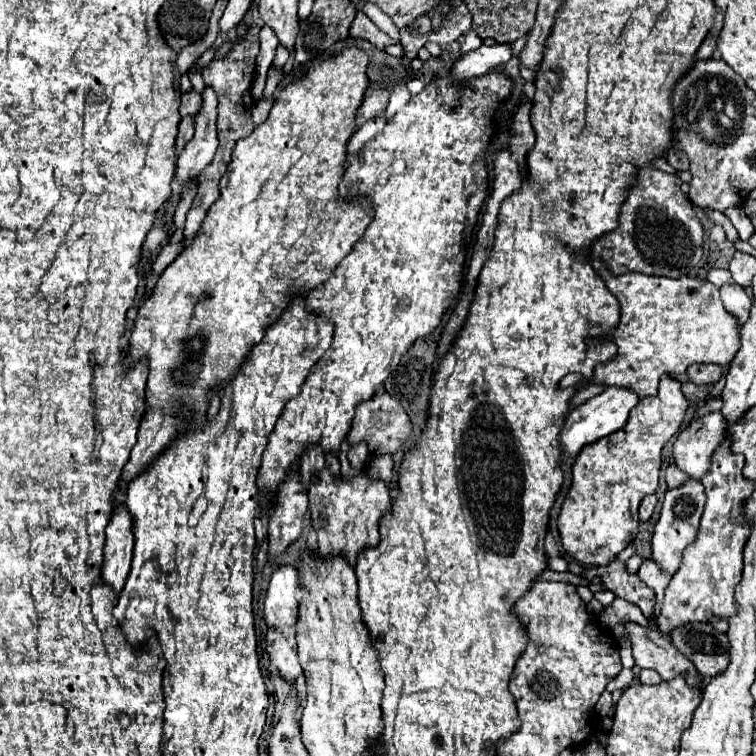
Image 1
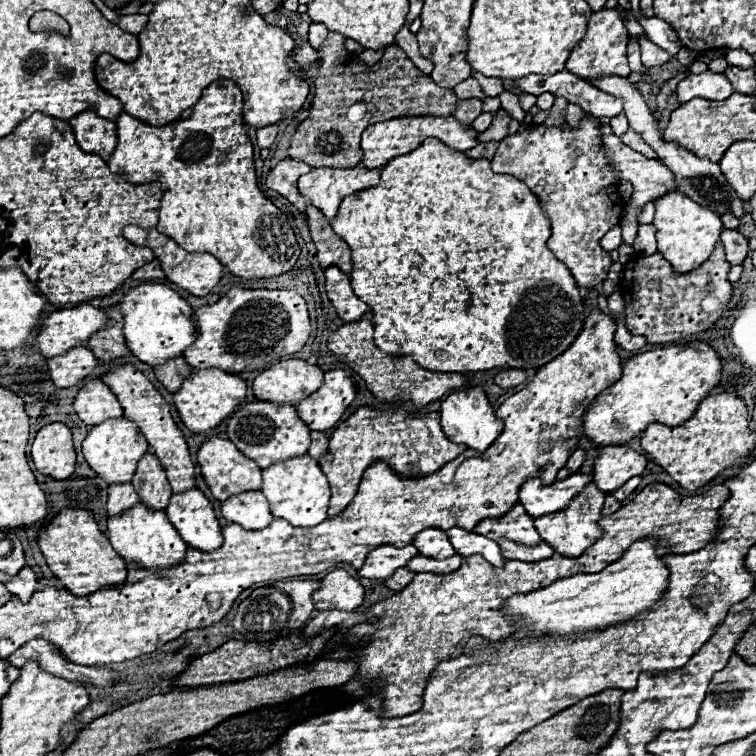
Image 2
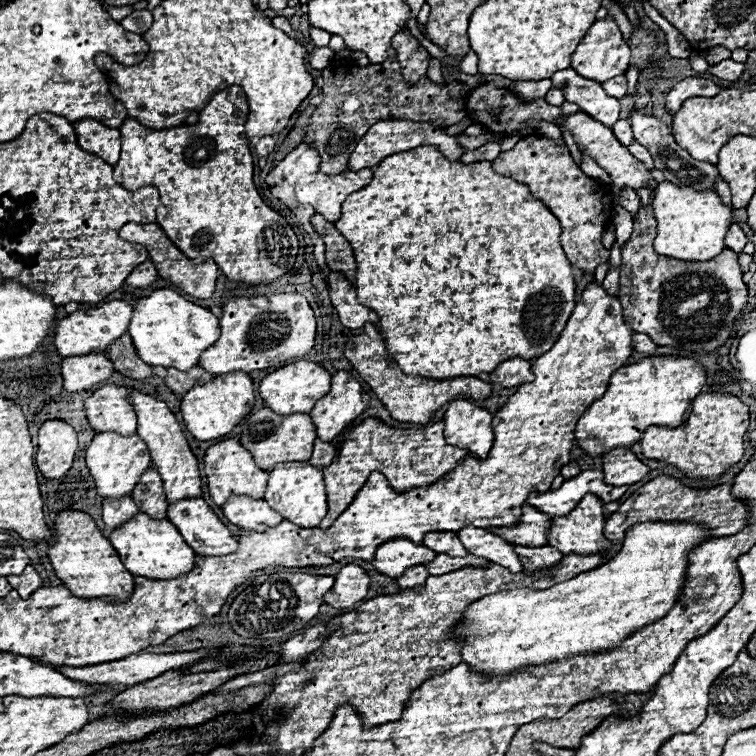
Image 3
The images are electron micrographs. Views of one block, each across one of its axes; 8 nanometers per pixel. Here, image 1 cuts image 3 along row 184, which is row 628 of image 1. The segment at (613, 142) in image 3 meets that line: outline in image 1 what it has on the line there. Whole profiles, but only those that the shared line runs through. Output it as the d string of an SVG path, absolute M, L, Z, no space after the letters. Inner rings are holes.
M626 622L612 630L616 640L628 636L632 645L635 664L643 669L653 669L662 680L672 680L680 674L686 676L686 684L702 690L704 678L698 674L694 664L682 656L676 646L656 628L642 628L638 624Z

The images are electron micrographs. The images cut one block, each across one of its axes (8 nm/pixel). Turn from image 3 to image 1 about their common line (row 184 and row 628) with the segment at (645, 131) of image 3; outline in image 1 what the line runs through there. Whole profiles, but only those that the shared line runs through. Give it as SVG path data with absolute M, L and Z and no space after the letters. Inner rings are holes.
M690 624L670 634L672 644L696 666L704 678L722 674L730 662L728 636L710 624Z

